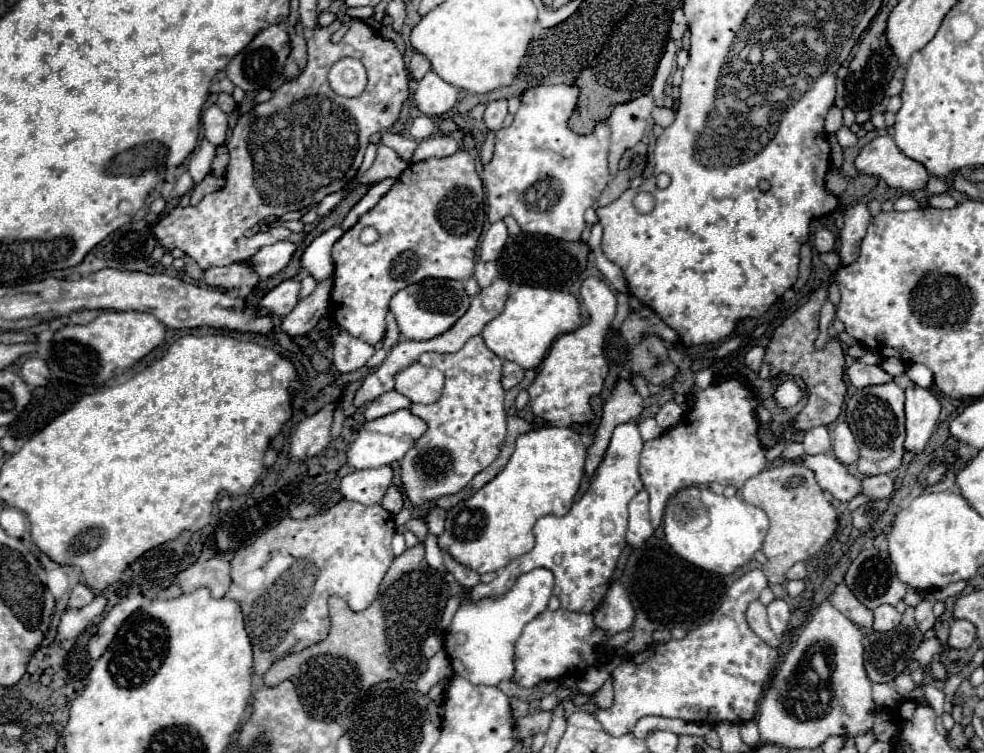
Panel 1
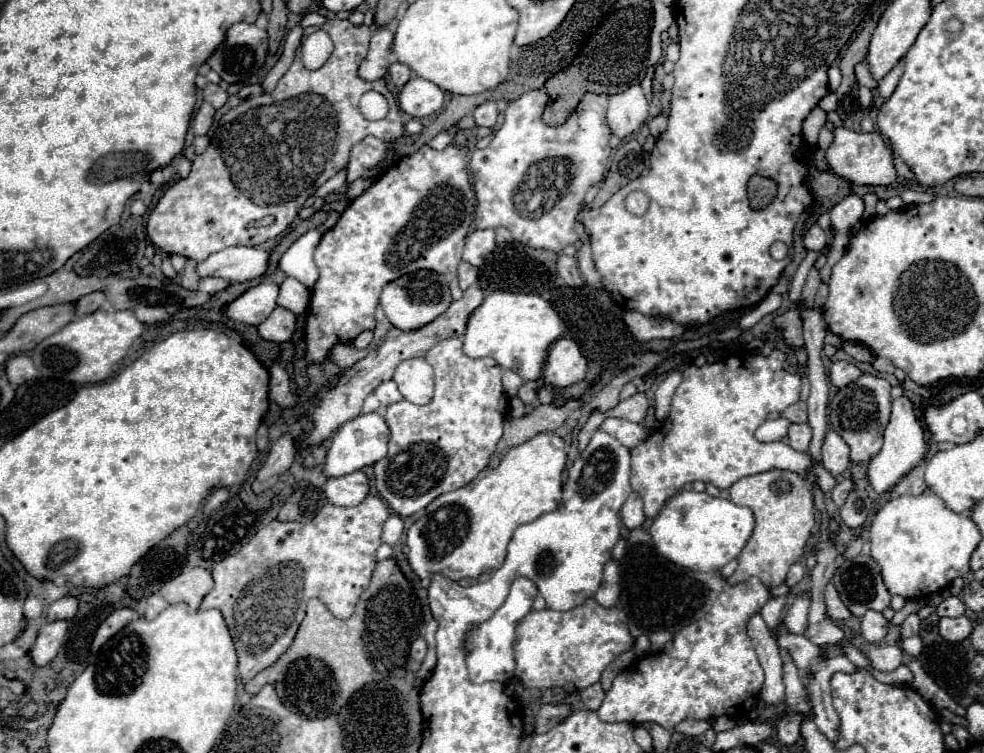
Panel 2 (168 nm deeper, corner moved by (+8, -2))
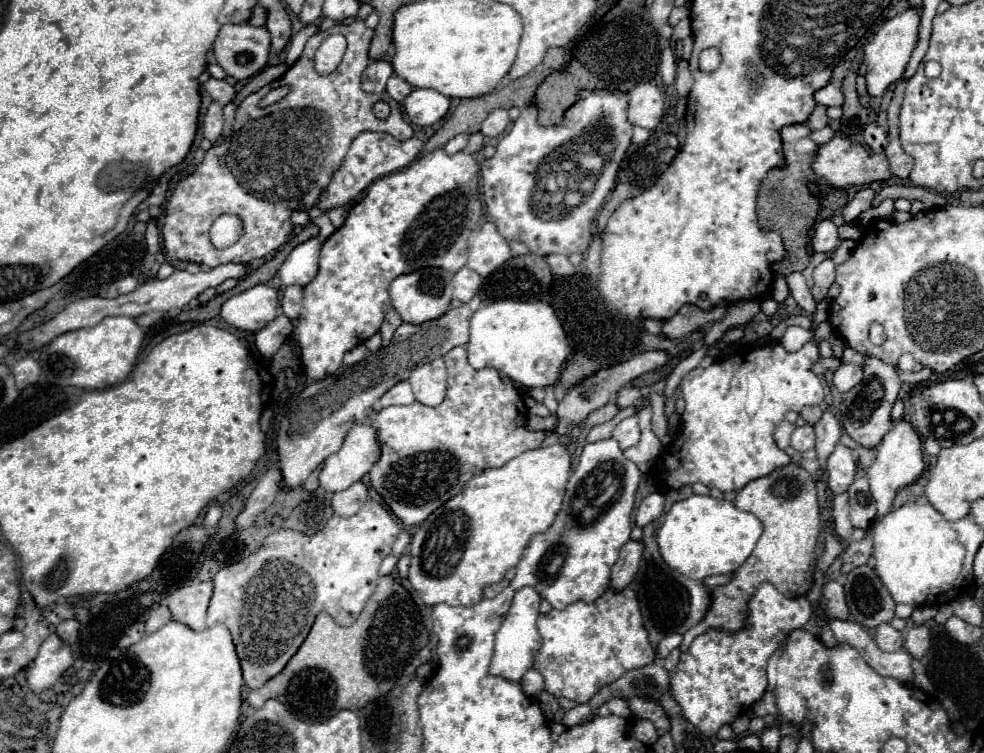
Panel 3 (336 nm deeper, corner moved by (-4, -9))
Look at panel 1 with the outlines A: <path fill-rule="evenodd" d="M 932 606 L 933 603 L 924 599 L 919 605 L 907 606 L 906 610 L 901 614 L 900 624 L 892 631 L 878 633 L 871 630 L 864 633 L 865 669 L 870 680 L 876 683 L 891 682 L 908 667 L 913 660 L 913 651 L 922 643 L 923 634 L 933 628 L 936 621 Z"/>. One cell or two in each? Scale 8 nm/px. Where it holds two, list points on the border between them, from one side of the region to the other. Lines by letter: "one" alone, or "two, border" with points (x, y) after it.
A: two, border (915, 606), (914, 619), (916, 627), (922, 634)

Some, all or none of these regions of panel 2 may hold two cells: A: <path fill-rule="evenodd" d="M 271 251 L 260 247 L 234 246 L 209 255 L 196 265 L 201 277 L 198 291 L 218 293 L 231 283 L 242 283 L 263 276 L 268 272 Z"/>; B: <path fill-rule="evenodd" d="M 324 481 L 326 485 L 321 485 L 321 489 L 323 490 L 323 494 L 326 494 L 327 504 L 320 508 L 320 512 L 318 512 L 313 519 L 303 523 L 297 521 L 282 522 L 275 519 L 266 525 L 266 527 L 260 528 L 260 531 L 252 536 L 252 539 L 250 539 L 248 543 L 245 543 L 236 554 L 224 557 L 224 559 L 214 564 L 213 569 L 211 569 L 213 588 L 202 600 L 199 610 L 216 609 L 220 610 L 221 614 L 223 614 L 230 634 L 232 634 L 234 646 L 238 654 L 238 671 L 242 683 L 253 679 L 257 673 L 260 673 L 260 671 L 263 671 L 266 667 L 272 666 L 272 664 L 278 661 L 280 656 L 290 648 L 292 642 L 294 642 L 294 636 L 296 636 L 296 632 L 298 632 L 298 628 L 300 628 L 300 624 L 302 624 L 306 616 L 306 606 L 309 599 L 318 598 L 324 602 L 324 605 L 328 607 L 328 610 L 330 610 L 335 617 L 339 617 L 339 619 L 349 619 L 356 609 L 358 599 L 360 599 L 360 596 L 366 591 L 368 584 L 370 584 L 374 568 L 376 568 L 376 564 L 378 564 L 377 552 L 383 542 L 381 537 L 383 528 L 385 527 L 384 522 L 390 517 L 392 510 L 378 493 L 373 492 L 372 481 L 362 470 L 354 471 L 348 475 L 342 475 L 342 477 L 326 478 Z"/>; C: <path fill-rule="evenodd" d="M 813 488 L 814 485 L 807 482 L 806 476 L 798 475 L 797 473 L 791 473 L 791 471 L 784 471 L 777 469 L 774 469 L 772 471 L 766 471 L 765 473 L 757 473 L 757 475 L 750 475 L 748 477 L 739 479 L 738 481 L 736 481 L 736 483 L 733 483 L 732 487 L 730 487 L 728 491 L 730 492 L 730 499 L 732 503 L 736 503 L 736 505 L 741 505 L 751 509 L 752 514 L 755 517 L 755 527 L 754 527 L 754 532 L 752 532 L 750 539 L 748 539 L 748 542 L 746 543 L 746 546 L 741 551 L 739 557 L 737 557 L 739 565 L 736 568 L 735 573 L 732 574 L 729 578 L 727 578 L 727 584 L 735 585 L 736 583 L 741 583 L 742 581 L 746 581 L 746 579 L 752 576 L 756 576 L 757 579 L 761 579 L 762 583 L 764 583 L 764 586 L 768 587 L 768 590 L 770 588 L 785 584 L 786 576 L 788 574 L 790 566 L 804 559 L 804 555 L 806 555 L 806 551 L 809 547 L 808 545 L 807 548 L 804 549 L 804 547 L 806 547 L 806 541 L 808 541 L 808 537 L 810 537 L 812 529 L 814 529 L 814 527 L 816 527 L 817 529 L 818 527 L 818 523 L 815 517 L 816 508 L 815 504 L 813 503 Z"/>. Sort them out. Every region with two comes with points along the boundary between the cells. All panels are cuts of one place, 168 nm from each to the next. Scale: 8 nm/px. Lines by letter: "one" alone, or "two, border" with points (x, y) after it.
A: two, border (201, 278), (208, 276), (221, 277), (230, 283)
B: two, border (372, 492), (354, 506), (341, 506), (329, 501), (327, 502)
C: one

